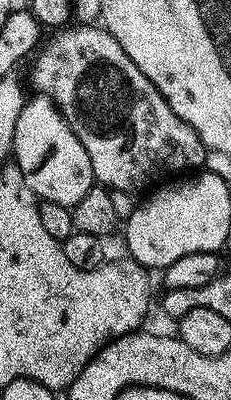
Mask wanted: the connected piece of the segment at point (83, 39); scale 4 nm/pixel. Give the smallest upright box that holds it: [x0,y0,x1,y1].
[34,25,208,193]

